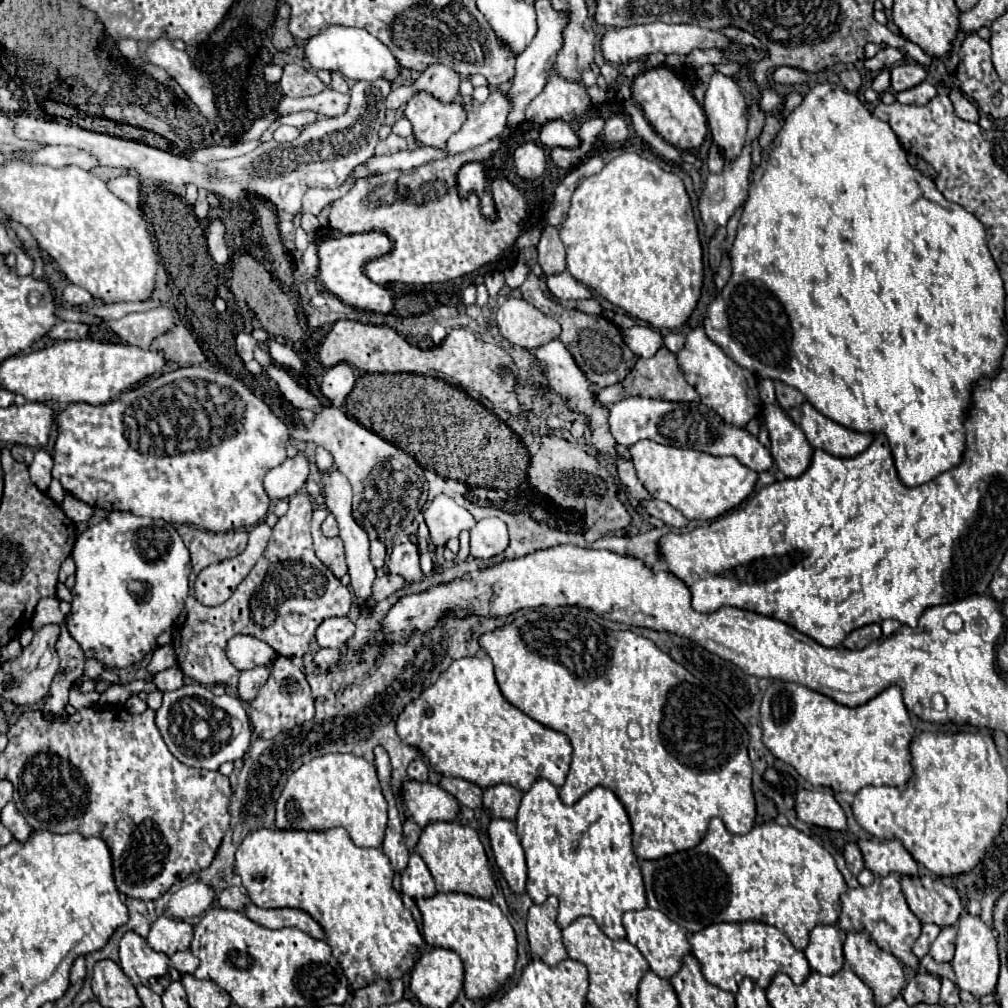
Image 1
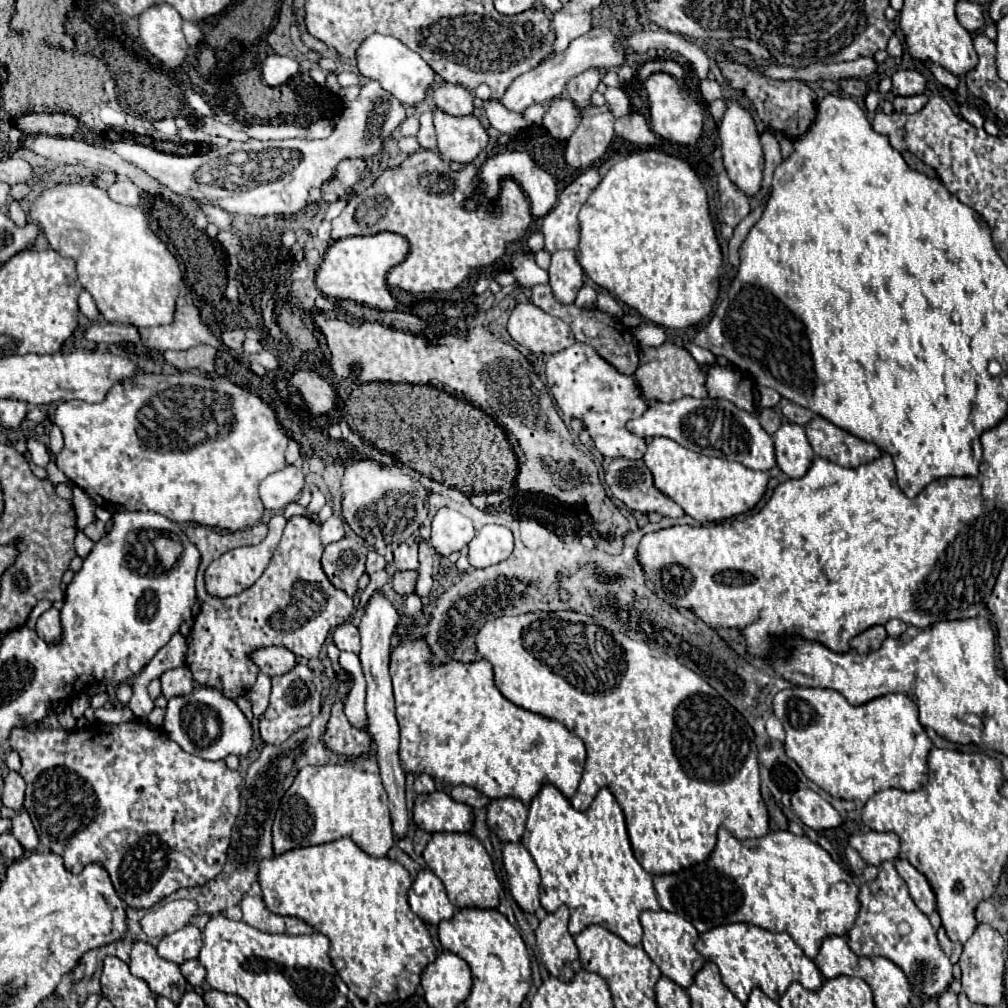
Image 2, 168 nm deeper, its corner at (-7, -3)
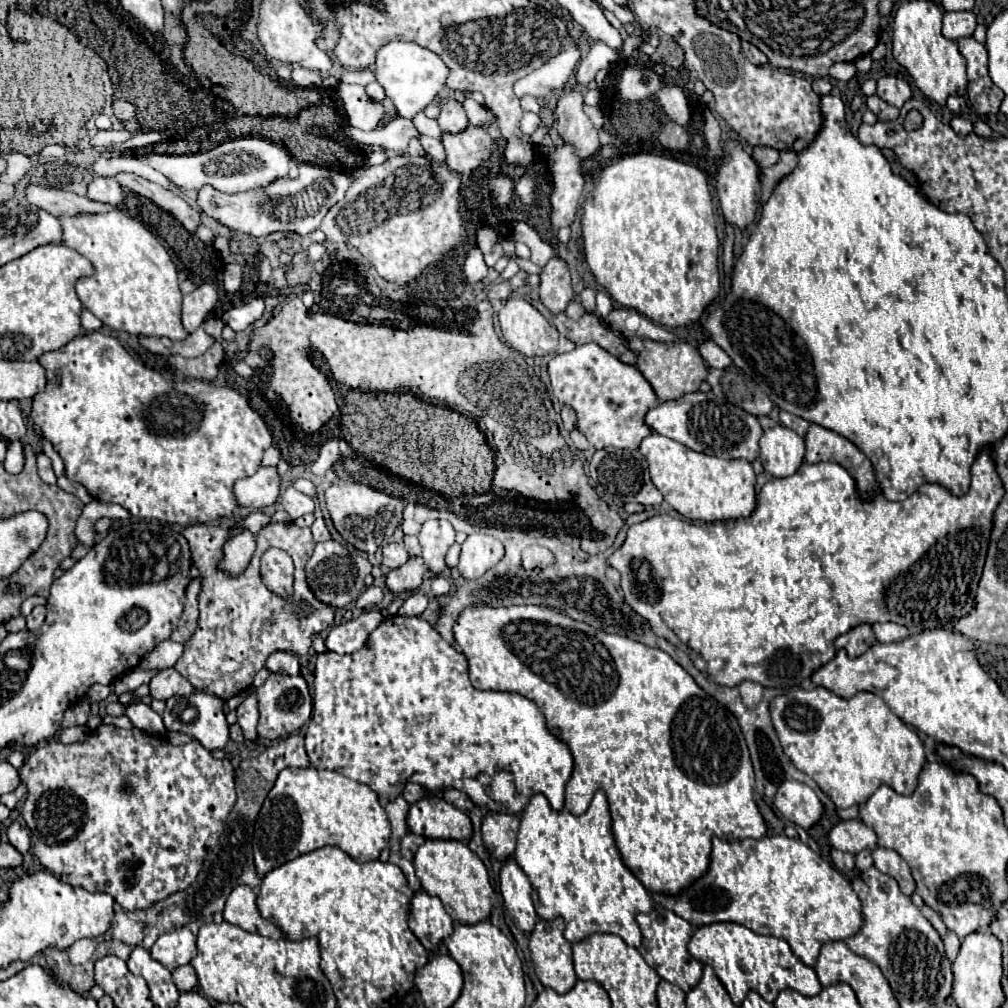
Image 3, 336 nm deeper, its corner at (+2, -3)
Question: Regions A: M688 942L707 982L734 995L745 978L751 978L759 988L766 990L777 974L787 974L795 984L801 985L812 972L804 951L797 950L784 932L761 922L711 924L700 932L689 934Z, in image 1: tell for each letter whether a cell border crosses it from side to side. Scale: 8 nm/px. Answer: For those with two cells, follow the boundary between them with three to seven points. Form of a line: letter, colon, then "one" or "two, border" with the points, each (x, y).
A: one

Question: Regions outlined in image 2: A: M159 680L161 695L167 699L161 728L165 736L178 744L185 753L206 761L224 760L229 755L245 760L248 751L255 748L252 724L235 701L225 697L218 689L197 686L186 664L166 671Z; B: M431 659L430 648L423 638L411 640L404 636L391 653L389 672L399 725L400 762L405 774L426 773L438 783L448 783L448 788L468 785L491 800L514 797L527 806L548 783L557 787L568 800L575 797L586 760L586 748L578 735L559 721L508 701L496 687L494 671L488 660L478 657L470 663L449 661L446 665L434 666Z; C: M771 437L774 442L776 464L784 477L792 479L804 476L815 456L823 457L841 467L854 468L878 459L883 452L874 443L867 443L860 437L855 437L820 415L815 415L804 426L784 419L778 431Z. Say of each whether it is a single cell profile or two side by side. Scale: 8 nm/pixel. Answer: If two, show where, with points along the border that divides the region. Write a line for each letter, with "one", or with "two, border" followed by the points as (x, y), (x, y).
A: two, border (196, 685), (187, 694), (179, 694), (167, 699)
B: one
C: two, border (804, 426), (805, 436), (815, 455)

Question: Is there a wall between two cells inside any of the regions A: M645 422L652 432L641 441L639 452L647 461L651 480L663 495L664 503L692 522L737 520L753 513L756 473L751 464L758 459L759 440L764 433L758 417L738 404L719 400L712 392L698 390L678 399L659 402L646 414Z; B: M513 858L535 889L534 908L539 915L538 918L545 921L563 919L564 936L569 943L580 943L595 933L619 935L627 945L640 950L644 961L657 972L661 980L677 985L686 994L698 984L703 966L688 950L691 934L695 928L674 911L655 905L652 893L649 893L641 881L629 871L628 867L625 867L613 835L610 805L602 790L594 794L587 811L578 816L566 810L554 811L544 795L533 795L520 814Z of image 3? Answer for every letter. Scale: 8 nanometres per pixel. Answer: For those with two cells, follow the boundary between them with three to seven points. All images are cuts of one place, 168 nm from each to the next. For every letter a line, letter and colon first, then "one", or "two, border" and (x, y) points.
A: two, border (652, 432), (668, 436), (706, 454), (727, 459), (741, 457), (751, 463)
B: two, border (655, 905), (648, 912), (640, 912), (635, 917), (642, 935), (639, 948)

